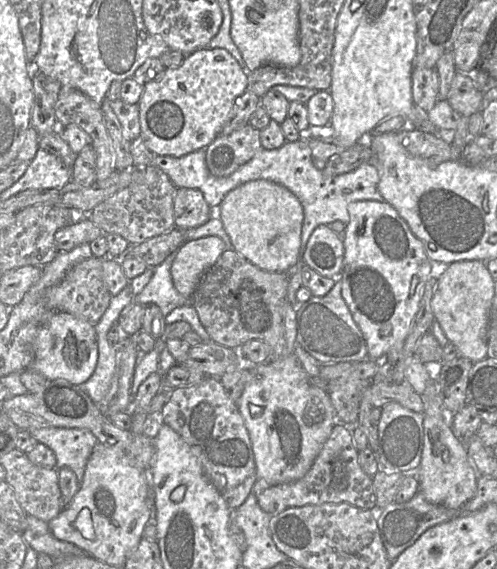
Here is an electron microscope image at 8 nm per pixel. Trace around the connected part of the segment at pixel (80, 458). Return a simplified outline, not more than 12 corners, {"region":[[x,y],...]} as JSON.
{"region":[[88,429],[28,431],[55,453],[55,468],[70,468],[81,485],[97,444]]}

